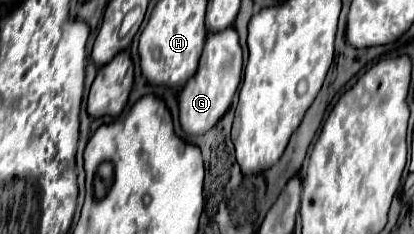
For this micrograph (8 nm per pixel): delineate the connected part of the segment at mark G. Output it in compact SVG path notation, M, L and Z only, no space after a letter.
M225 28L225 32L211 32L205 40L205 48L197 66L197 72L183 86L179 94L179 122L187 134L203 134L211 130L217 120L229 110L233 94L239 86L243 70L241 46L235 28Z

